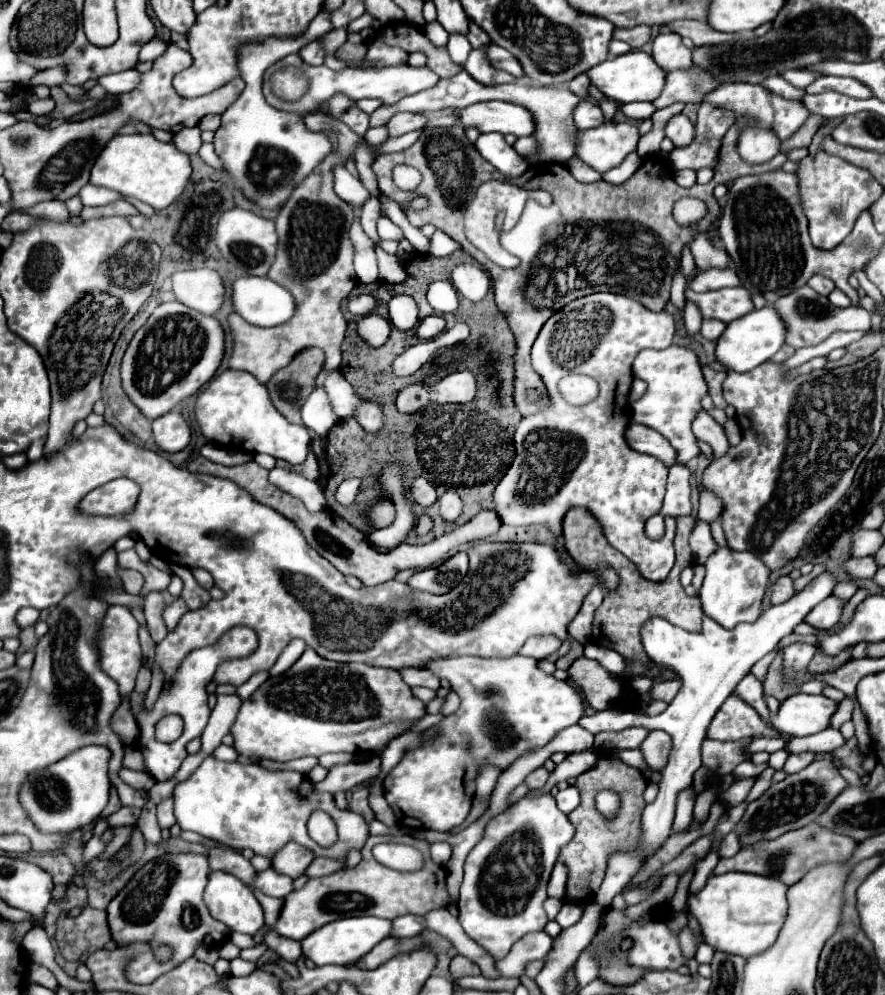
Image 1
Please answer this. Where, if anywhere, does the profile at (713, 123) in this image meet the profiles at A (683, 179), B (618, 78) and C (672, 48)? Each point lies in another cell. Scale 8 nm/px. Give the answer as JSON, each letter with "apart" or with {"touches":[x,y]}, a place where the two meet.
{"A":{"touches":[684,168]},"B":"apart","C":"apart"}

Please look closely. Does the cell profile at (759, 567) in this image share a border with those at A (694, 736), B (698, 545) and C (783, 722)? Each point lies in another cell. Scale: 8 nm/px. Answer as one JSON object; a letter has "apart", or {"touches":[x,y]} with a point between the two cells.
{"A":{"touches":[732,627]},"B":{"touches":[711,555]},"C":"apart"}

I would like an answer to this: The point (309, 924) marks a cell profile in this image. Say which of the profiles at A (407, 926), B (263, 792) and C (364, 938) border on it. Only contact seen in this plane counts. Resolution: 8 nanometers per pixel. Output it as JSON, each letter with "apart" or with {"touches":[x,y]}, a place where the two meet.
{"A":{"touches":[407,914]},"B":{"touches":[365,842]},"C":{"touches":[347,917]}}

